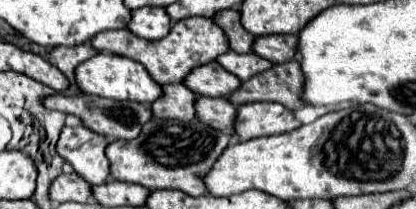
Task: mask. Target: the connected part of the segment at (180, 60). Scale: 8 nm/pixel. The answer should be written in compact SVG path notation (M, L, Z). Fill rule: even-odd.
M190 18L190 20L180 20L174 24L170 34L162 40L144 40L132 34L130 30L118 30L118 32L102 32L92 38L92 46L100 52L112 52L118 56L132 58L140 64L144 64L150 72L150 76L158 84L174 84L174 82L184 82L184 78L194 70L196 66L208 64L216 60L220 54L228 52L228 38L224 30L214 22L214 20L202 20L202 18Z

